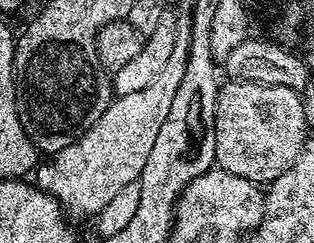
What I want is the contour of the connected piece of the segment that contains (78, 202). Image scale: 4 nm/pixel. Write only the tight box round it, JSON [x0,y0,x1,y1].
[33,26,190,217]

